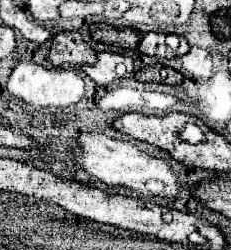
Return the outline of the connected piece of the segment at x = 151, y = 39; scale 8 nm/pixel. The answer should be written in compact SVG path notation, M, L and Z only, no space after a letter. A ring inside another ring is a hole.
M146 33L144 39L140 41L140 47L138 47L144 55L156 55L156 57L166 57L166 59L172 59L172 57L178 57L178 55L184 55L190 51L190 45L188 41L182 37L180 39L180 47L178 49L170 49L166 45L166 33Z

